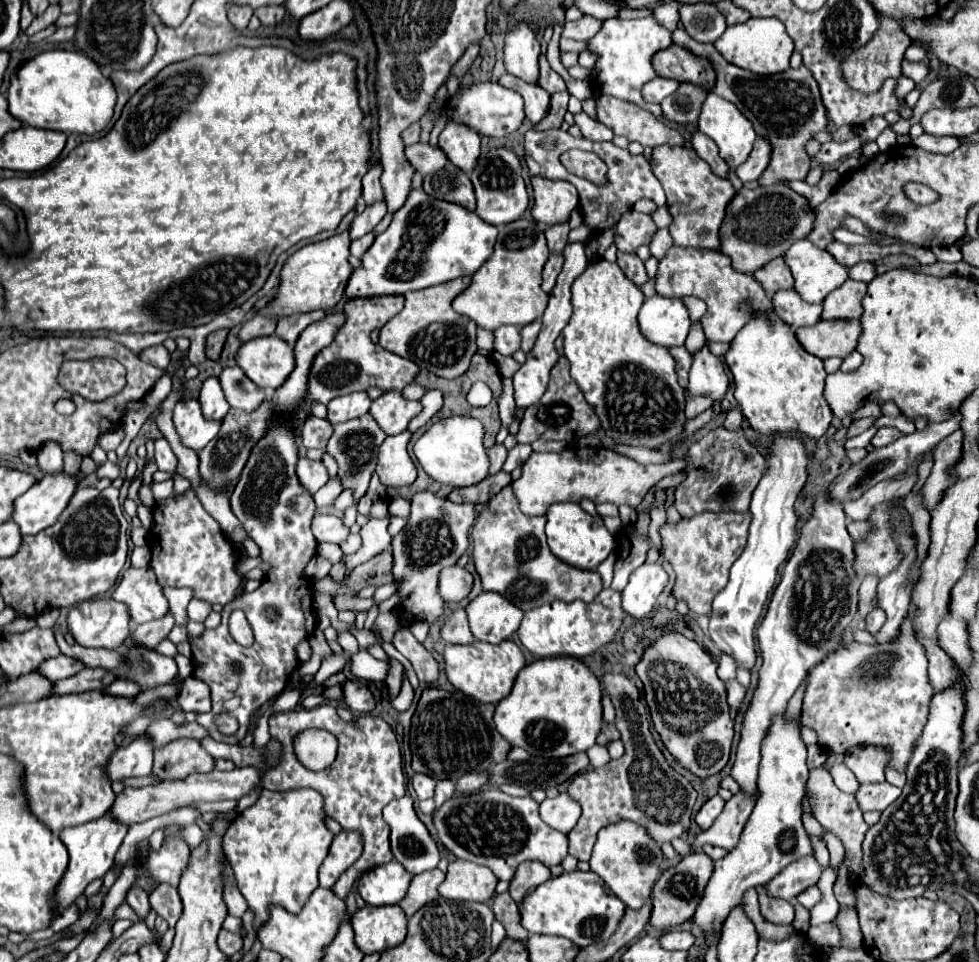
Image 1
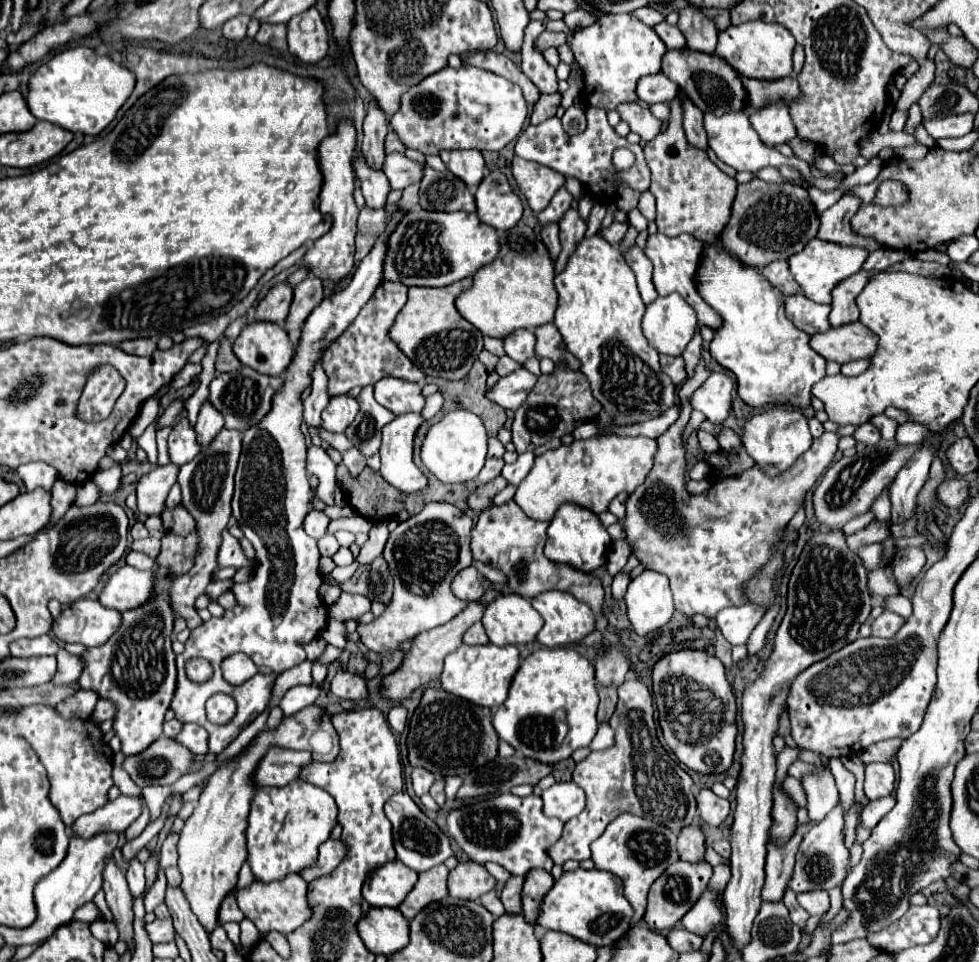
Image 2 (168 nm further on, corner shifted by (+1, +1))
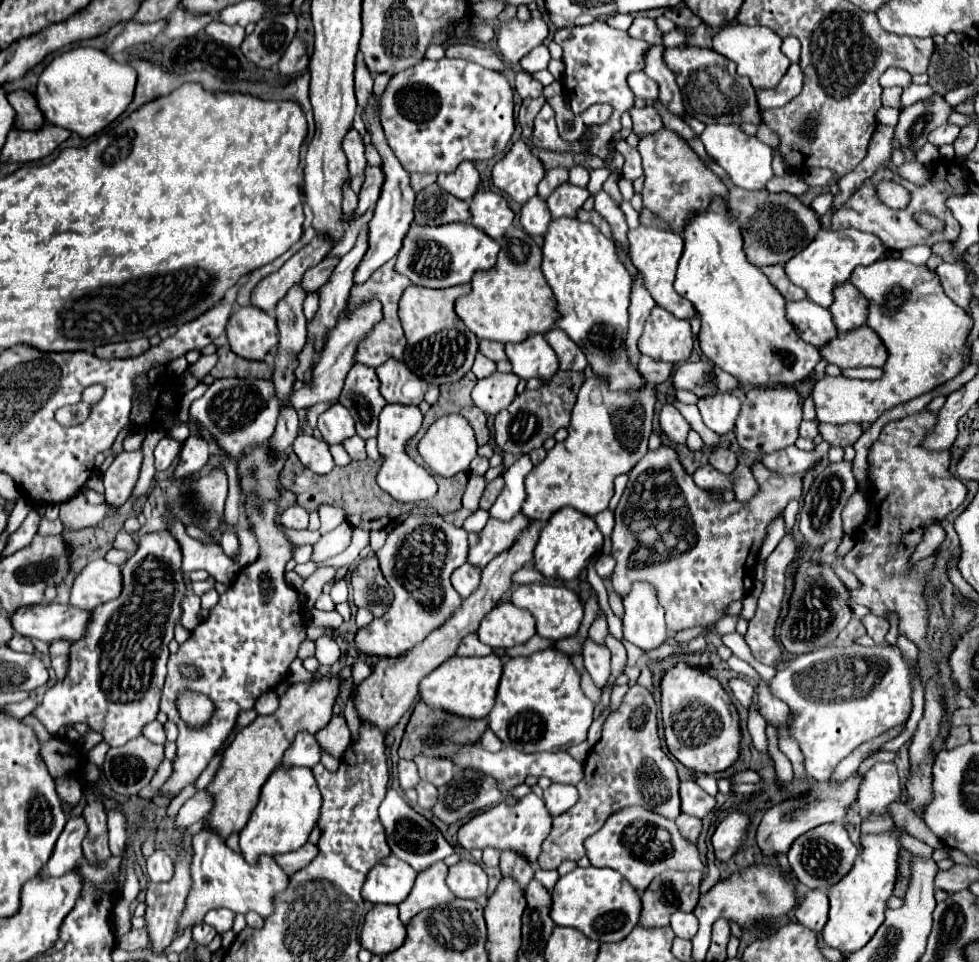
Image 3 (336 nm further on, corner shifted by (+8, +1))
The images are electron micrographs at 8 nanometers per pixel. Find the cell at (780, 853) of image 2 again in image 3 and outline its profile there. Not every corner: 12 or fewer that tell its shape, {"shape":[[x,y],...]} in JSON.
{"shape":[[862,778],[816,784],[800,800],[772,806],[756,828],[776,860],[804,832],[840,822]]}

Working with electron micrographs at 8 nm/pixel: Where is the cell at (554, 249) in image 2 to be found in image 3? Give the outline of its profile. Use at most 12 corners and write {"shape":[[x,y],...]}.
{"shape":[[540,196],[522,206],[520,224],[528,234],[544,236],[550,212]]}

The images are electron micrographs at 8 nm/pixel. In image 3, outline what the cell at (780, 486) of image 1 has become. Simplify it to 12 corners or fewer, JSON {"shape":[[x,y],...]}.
{"shape":[[756,388],[742,402],[736,440],[754,456],[798,440],[792,388]]}

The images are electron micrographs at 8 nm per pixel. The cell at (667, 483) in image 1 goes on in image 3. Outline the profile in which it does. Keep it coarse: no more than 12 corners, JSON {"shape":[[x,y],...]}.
{"shape":[[712,464],[696,468],[692,478],[704,490],[732,488],[728,476]]}

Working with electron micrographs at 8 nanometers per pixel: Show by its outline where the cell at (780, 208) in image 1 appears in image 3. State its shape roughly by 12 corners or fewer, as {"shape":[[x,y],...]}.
{"shape":[[730,188],[744,252],[758,268],[788,262],[820,230],[792,194]]}

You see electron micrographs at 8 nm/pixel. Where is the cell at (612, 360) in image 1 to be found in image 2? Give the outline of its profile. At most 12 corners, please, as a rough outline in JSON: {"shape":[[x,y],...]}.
{"shape":[[583,238],[553,324],[617,424],[675,404],[617,246]]}

